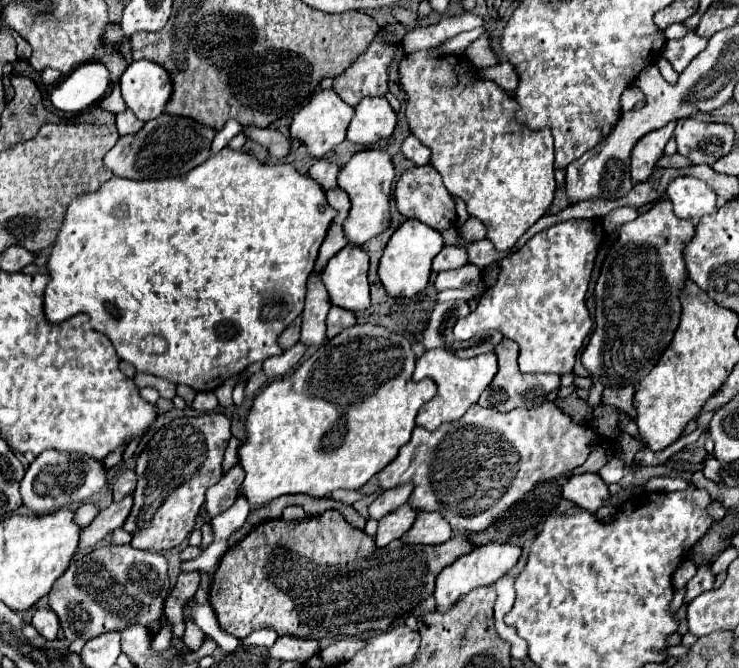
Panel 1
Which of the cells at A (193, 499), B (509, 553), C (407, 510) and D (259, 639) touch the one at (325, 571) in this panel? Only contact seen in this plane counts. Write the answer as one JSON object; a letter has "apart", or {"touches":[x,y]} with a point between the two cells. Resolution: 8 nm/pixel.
{"A":"apart","B":{"touches":[449,565]},"C":{"touches":[384,546]},"D":{"touches":[259,629]}}

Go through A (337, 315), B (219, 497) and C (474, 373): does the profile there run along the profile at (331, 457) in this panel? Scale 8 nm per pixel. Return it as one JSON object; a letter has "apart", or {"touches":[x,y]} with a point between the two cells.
{"A":{"touches":[341,331]},"B":{"touches":[242,480]},"C":{"touches":[420,380]}}

